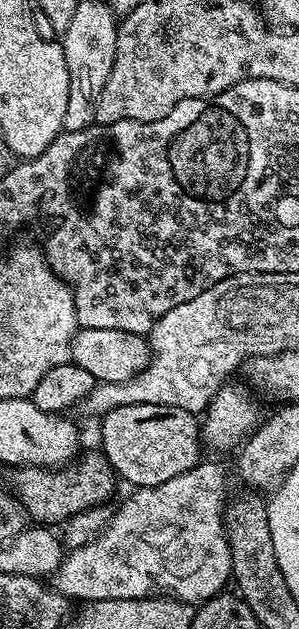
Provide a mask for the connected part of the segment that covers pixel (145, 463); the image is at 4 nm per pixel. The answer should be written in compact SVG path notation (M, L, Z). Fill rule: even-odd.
M129 404L113 408L102 415L103 427L99 438L103 441L101 452L120 479L132 482L132 487L156 486L189 472L201 461L201 422L185 408L161 404Z

